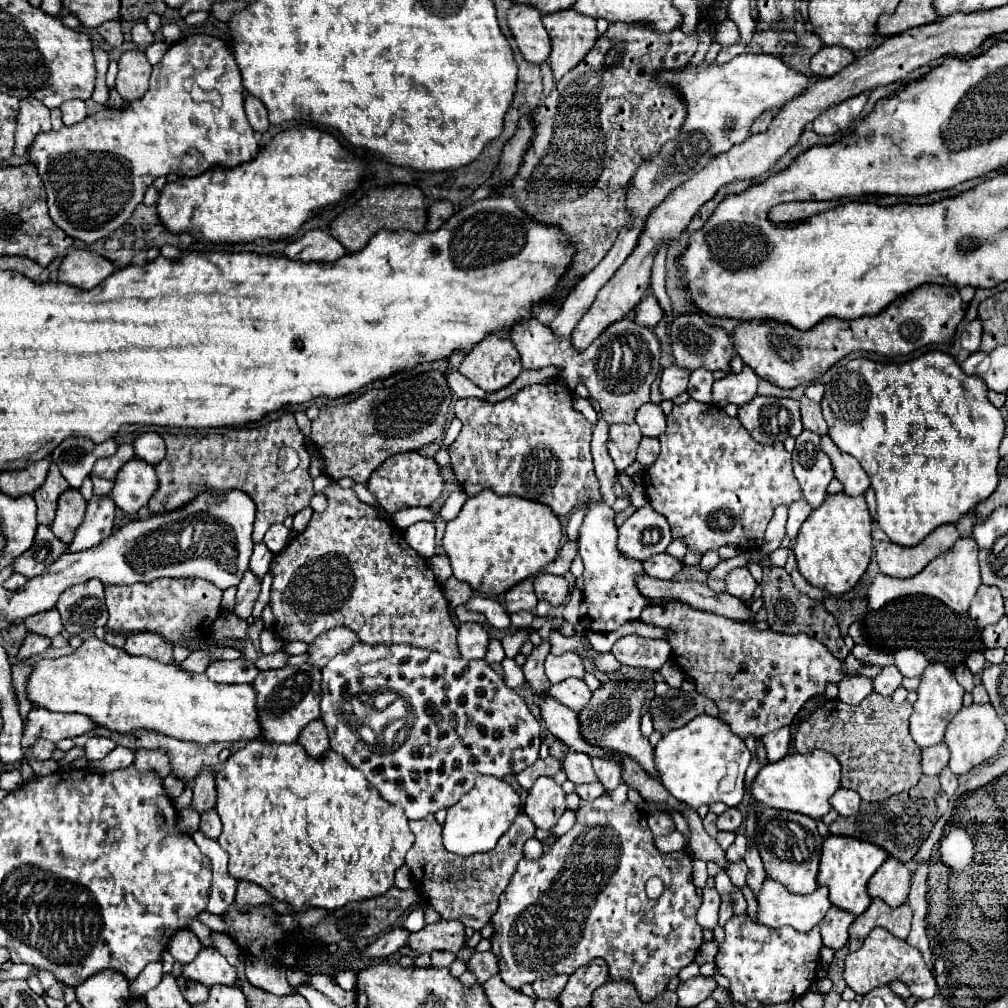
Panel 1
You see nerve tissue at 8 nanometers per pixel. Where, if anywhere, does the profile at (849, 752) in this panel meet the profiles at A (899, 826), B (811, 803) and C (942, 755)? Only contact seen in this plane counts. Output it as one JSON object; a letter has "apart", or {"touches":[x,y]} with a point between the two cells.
{"A":{"touches":[894,794]},"B":{"touches":[830,754]},"C":{"touches":[921,762]}}

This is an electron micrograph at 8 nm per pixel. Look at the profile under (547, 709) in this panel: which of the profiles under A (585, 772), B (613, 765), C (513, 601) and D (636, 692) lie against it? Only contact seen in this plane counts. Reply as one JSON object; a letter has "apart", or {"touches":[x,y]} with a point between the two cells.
{"A":{"touches":[582,752]},"B":{"touches":[603,755]},"C":"apart","D":{"touches":[589,742]}}

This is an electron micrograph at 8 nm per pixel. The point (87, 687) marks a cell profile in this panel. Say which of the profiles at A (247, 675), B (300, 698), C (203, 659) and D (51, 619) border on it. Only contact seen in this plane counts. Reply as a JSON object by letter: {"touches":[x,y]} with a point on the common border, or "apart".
{"A":{"touches":[225,683]},"B":{"touches":[258,709]},"C":{"touches":[190,672]},"D":"apart"}

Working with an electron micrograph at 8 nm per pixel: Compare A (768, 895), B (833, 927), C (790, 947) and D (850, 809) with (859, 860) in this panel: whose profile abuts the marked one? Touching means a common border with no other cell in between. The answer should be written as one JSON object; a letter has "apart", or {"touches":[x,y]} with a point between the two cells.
{"A":{"touches":[828,893]},"B":{"touches":[844,909]},"C":"apart","D":"apart"}

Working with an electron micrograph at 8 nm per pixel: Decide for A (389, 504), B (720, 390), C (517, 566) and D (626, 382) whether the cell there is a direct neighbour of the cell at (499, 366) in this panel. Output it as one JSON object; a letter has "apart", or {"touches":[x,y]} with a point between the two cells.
{"A":"apart","B":"apart","C":"apart","D":{"touches":[516,351]}}

